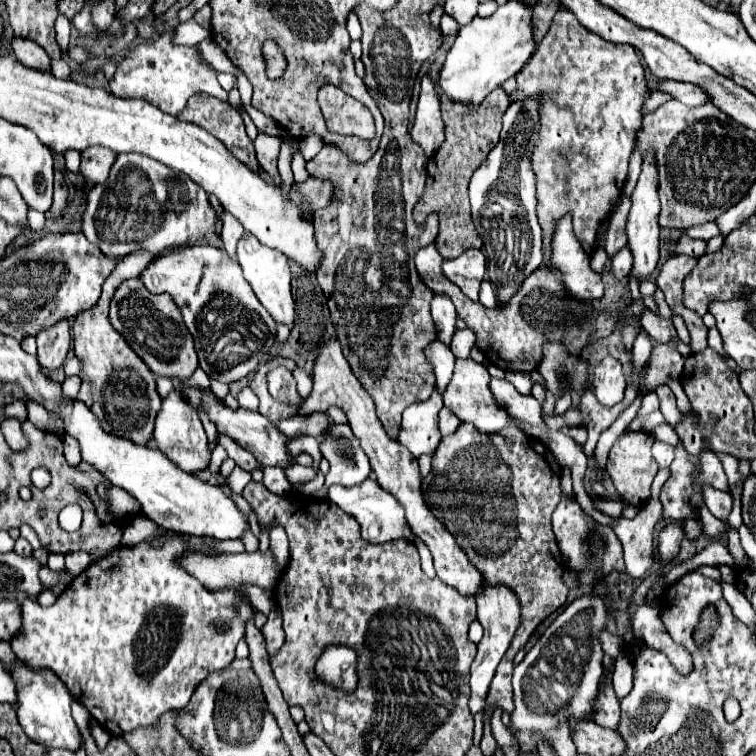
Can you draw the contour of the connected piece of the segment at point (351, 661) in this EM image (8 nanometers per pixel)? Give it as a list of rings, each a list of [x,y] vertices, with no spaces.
[[[329,647],[317,663],[317,675],[339,689],[353,691],[357,687],[355,653],[347,647]]]

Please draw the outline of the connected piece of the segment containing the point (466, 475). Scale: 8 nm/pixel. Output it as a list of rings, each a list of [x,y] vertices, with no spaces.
[[[461,423],[453,435],[441,439],[433,455],[433,469],[423,479],[423,495],[427,497],[429,507],[435,511],[435,517],[439,517],[441,523],[455,535],[457,543],[463,547],[463,551],[467,551],[471,563],[475,563],[475,567],[485,575],[489,583],[509,585],[521,601],[521,625],[497,667],[487,695],[487,703],[495,703],[497,709],[503,709],[507,713],[511,713],[513,707],[511,677],[515,653],[525,647],[529,635],[537,629],[537,625],[555,609],[559,609],[569,595],[569,587],[563,581],[569,565],[565,563],[557,539],[551,531],[551,513],[555,509],[555,501],[563,499],[559,469],[561,467],[557,459],[549,449],[545,449],[539,439],[515,427],[507,427],[495,435],[483,435],[475,431],[471,423]]]

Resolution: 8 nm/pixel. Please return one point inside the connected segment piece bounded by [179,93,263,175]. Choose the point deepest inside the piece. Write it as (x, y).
(217, 117)

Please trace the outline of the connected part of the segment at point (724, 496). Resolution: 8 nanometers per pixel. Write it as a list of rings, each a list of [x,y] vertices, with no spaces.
[[[707,487],[707,491],[703,491],[705,499],[707,499],[707,509],[721,521],[727,521],[733,509],[733,495],[727,491],[715,491],[713,487]]]

